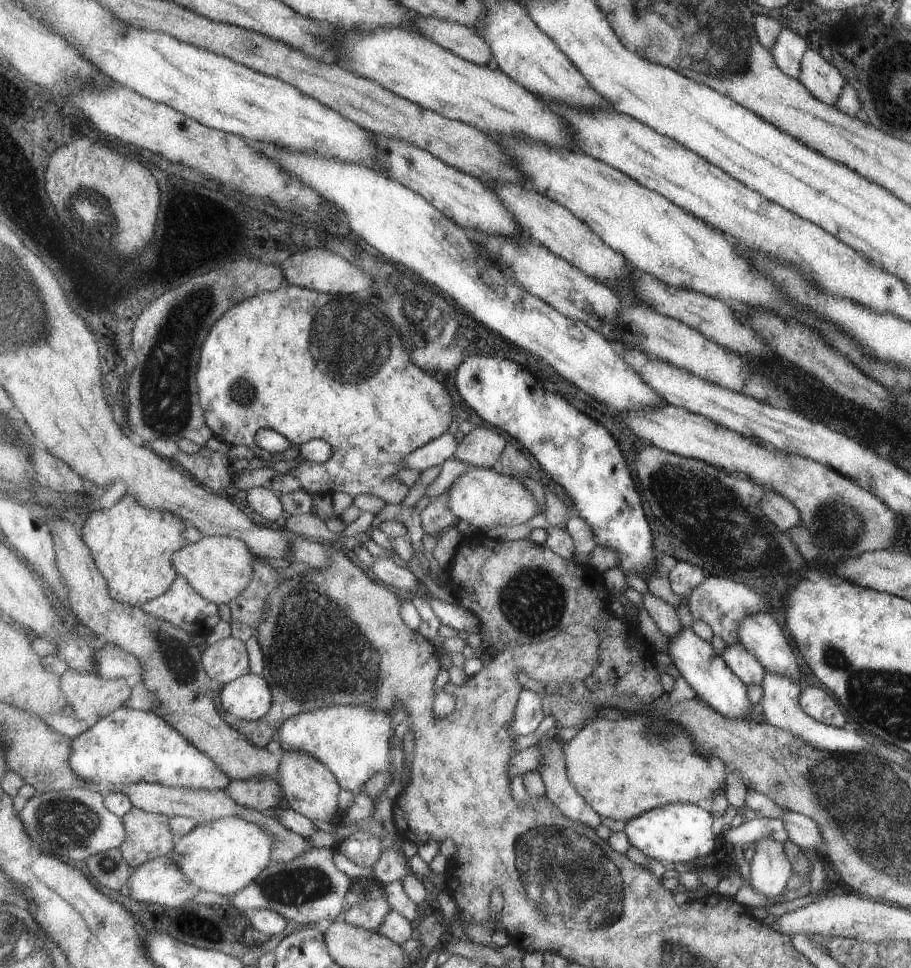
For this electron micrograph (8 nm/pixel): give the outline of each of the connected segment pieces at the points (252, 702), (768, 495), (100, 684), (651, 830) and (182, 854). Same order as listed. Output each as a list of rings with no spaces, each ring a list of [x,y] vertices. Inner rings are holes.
[[[251,672],[228,682],[218,694],[225,710],[243,721],[262,719],[274,704],[267,679]]]
[[[771,489],[764,491],[761,507],[763,514],[781,531],[794,528],[800,522],[799,511],[793,504]]]
[[[69,668],[62,674],[62,687],[75,716],[93,721],[123,707],[133,684],[131,679],[105,679]]]
[[[667,803],[632,818],[624,831],[634,847],[669,867],[674,862],[693,864],[702,858],[716,856],[711,822],[713,818],[702,807],[691,803]]]
[[[227,817],[199,824],[187,836],[177,840],[169,855],[200,890],[235,896],[261,876],[271,864],[273,852],[273,833],[266,831],[259,823]]]

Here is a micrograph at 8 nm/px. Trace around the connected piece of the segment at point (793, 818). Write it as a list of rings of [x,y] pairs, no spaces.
[[[789,811],[781,820],[784,822],[788,839],[798,847],[821,854],[823,850],[822,834],[818,824],[809,817]]]

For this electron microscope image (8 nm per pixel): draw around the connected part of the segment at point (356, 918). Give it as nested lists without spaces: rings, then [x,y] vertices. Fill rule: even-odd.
[[[385,895],[377,900],[359,901],[348,907],[342,919],[356,927],[371,930],[378,930],[378,926],[391,910],[390,902]]]

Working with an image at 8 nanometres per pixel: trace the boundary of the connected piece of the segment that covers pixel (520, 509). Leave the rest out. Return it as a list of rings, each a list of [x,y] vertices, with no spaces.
[[[475,467],[467,470],[449,488],[449,494],[449,506],[457,519],[465,520],[481,531],[495,526],[526,524],[533,516],[543,512],[531,490],[519,478],[505,472],[496,472],[495,468]]]

